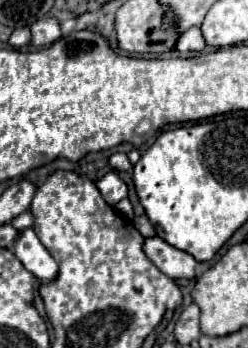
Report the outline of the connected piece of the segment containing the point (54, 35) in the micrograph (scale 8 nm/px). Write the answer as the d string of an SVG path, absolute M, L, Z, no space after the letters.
M57 18L37 20L31 26L31 44L33 46L51 46L59 38L61 38L61 28L59 28Z

